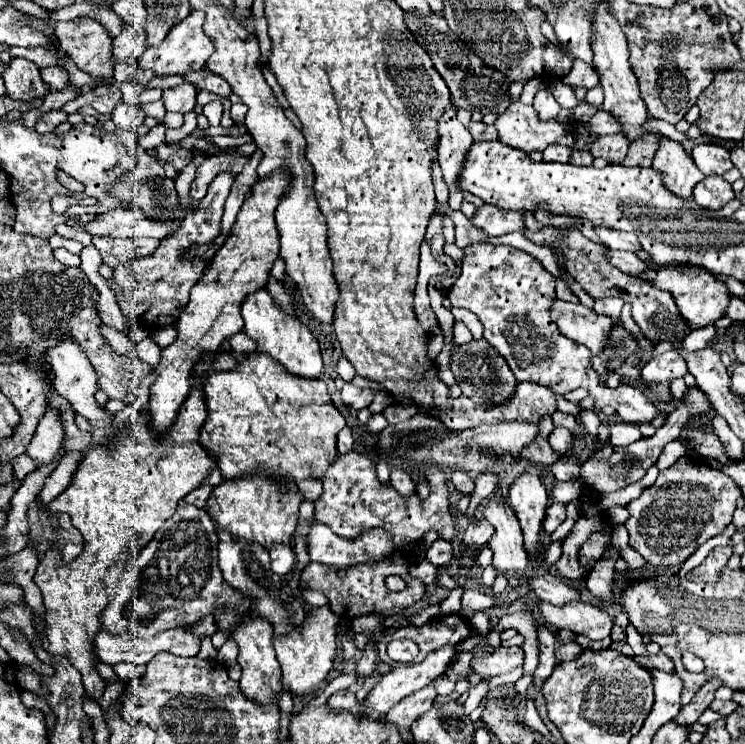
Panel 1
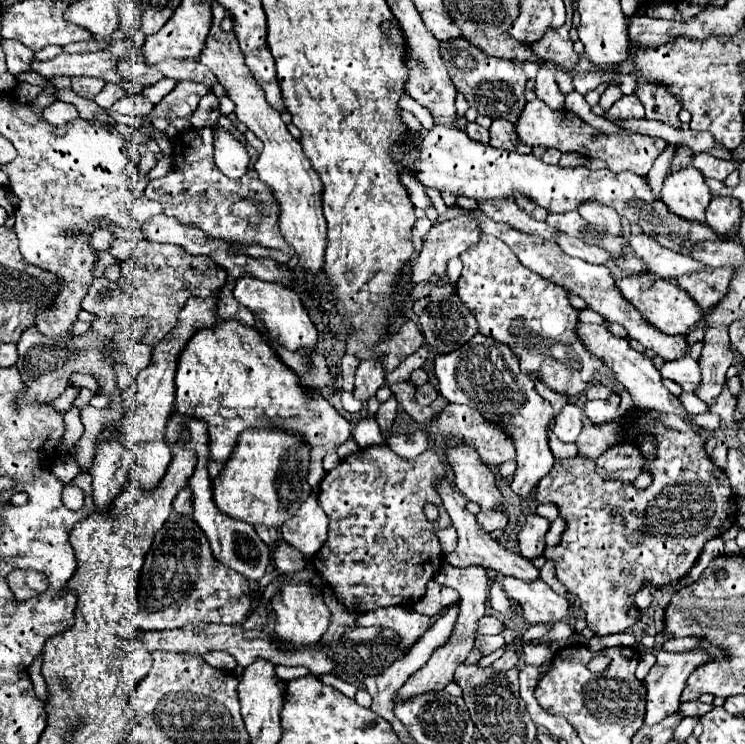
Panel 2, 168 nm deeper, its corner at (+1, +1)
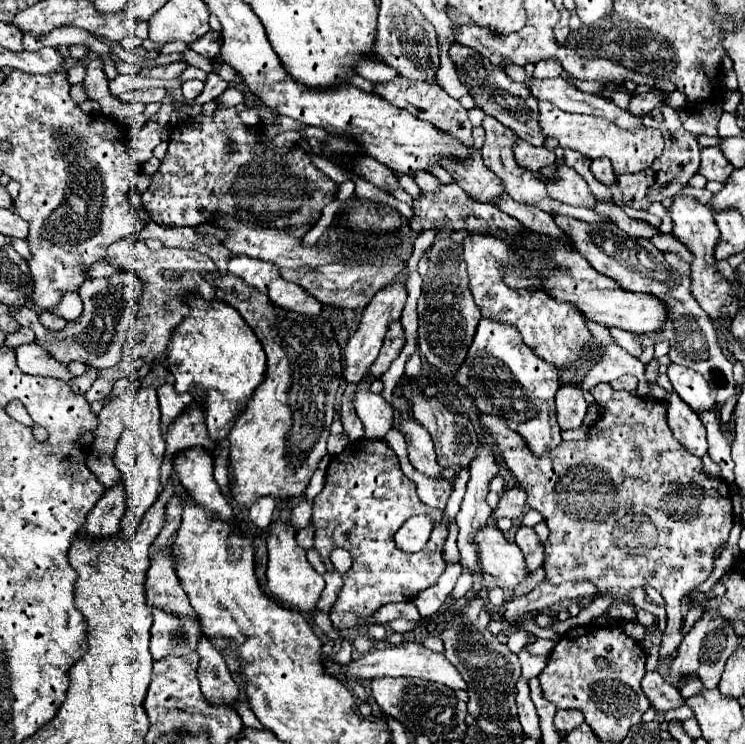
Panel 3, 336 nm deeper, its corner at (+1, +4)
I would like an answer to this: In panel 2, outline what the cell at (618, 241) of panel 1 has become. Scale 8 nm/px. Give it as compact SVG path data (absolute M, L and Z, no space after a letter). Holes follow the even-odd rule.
M582 203L578 213L592 225L600 227L602 231L610 233L610 235L622 235L622 223L620 223L620 215L612 209L612 207L606 207L606 205L600 205L600 203Z

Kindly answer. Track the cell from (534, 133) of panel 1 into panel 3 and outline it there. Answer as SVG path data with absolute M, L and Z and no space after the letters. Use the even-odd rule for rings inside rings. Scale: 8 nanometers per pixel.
M540 102L540 128L546 136L556 138L562 148L570 148L580 152L582 156L594 160L594 158L608 158L612 162L614 174L630 174L630 172L642 172L646 170L664 150L664 138L658 130L640 126L640 130L620 130L614 122L600 120L594 116L582 116L582 114L568 114L560 108Z

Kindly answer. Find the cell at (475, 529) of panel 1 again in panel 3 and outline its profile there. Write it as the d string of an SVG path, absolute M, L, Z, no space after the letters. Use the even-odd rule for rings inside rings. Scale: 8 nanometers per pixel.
M514 486L514 488L508 488L508 490L504 490L504 494L500 496L500 504L498 504L498 508L494 510L494 516L492 516L492 520L498 520L498 518L502 518L502 516L506 516L506 518L518 518L522 512L524 512L524 508L526 508L526 492L524 492L524 488L520 488L520 486Z

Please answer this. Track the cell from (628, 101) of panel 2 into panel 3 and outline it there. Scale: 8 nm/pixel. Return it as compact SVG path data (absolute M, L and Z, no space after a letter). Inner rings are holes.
M648 92L648 94L638 94L630 100L630 110L636 114L636 116L644 116L652 110L656 110L656 106L662 106L664 104L664 92Z

